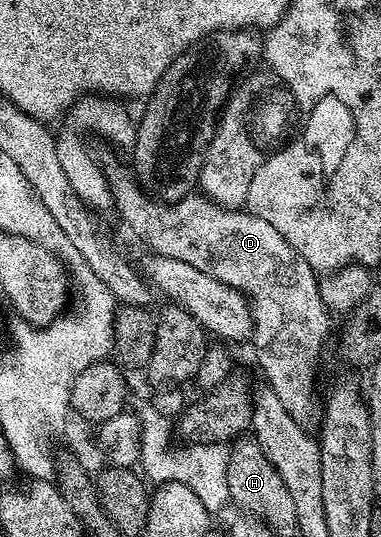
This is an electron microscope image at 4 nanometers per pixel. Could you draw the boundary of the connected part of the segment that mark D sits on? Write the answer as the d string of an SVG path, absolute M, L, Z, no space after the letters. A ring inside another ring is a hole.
M125 164L108 165L107 168L109 188L113 192L113 208L121 215L122 222L143 243L149 244L150 253L179 258L179 262L187 262L187 266L195 266L203 270L203 274L211 274L211 278L238 288L249 297L253 309L251 345L257 351L257 364L265 375L264 383L279 396L295 422L304 426L316 425L322 415L323 404L320 399L317 401L317 396L313 393L313 367L316 366L317 359L321 356L321 347L329 336L331 319L331 313L321 297L318 273L285 241L283 234L279 234L279 230L271 226L271 222L263 222L263 218L259 218L254 212L223 208L204 194L190 194L182 200L162 202L141 187L130 165Z

